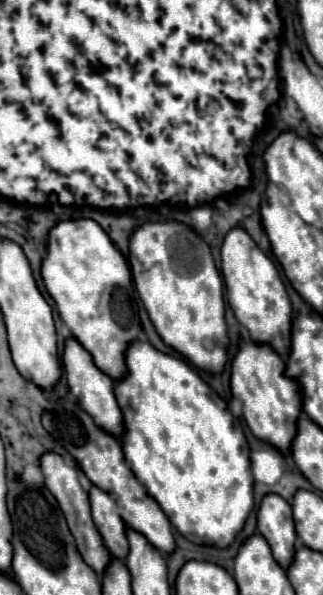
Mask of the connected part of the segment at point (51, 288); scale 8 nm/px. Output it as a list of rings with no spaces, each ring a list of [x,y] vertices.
[[[93,219],[59,221],[47,237],[41,277],[63,323],[91,353],[95,365],[109,377],[123,377],[123,353],[127,345],[139,337],[141,321],[133,299],[129,265],[101,225]]]

